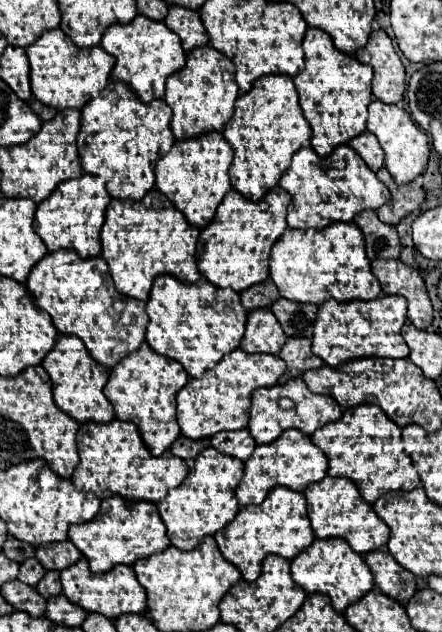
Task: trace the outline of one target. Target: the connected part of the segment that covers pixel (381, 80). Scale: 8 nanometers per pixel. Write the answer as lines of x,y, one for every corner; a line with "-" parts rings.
382,29
370,35
368,45
356,53
356,59
374,69
372,95
378,101
386,105
396,105
404,99
406,91
404,65
392,45
392,39

